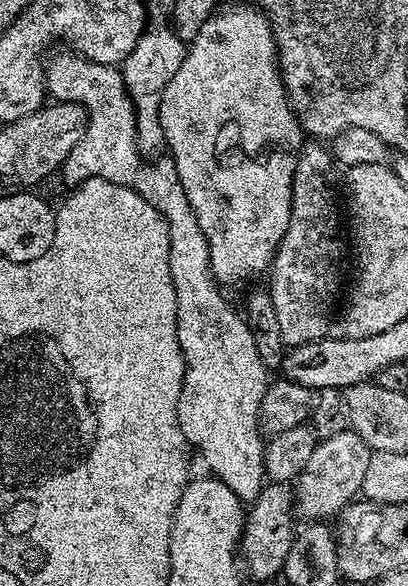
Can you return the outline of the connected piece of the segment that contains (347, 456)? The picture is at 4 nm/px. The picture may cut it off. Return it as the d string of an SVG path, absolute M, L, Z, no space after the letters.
M350 429L320 440L295 480L296 514L305 521L325 521L354 502L362 494L370 454L368 444Z

